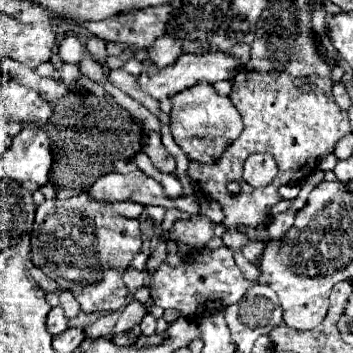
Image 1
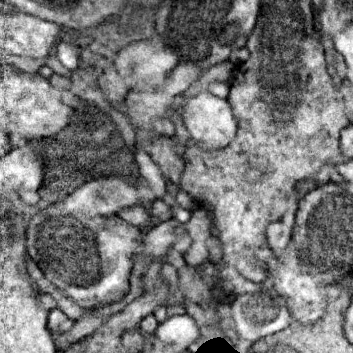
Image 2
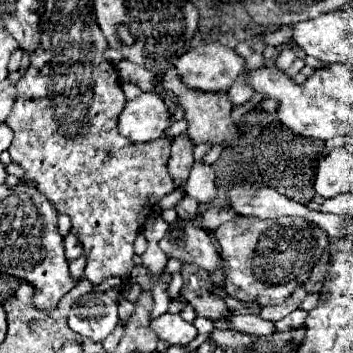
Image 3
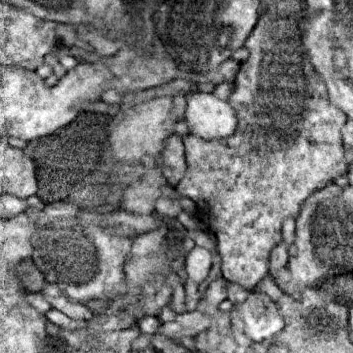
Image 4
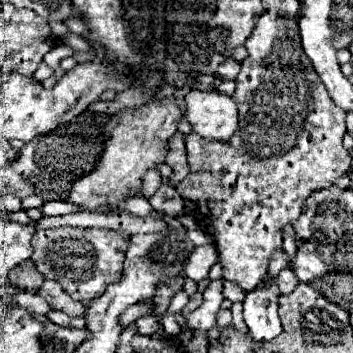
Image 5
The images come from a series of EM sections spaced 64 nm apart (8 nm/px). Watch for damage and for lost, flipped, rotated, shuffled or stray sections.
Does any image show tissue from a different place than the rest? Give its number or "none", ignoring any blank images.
none

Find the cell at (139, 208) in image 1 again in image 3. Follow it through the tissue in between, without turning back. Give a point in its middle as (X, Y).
(211, 220)

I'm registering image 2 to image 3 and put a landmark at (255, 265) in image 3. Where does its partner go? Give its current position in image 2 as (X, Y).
(97, 265)

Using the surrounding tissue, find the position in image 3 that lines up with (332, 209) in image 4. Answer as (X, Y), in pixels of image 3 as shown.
(20, 209)

